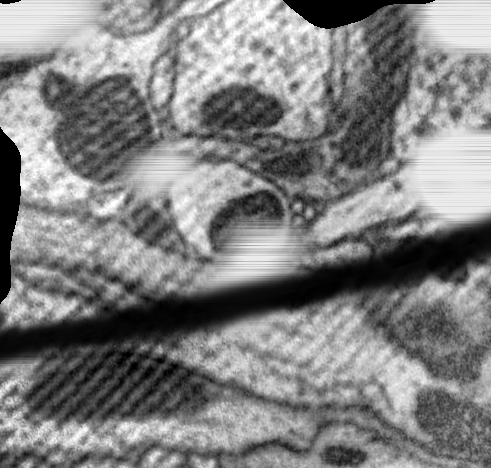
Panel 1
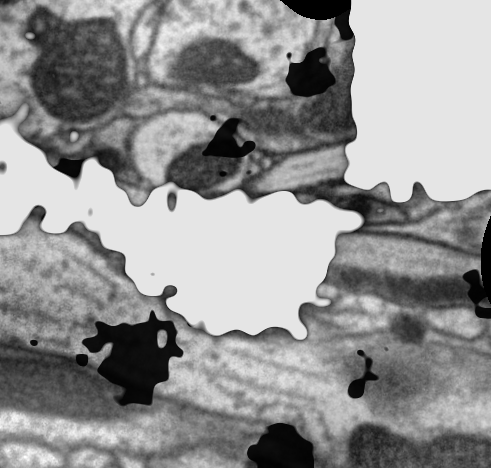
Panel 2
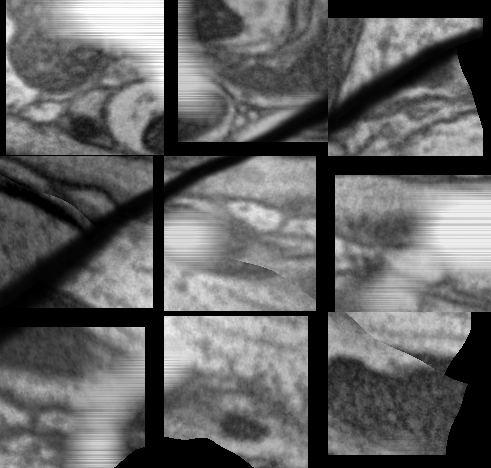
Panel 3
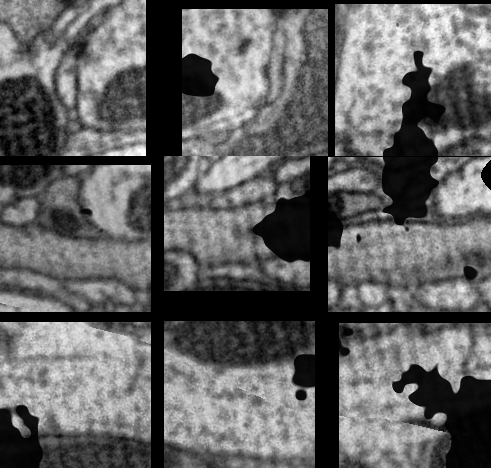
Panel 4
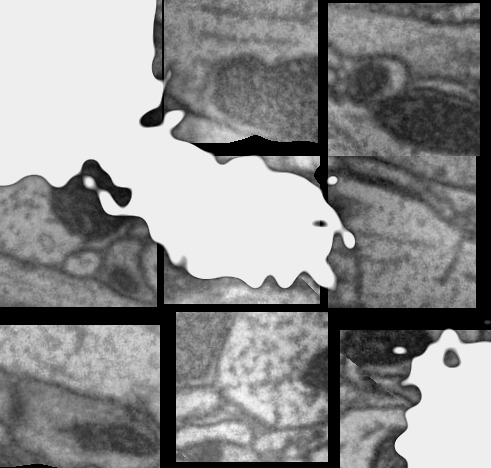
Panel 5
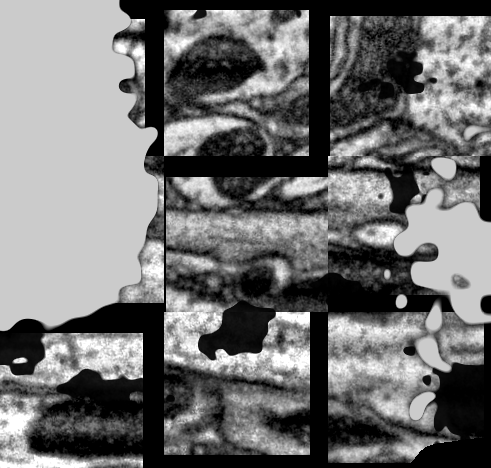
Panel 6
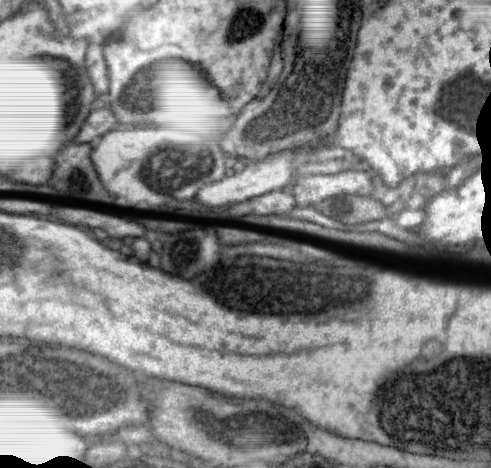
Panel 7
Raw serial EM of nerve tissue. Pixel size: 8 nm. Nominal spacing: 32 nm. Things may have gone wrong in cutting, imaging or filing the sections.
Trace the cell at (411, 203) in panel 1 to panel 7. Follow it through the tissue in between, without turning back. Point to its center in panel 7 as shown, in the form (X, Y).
(258, 179)

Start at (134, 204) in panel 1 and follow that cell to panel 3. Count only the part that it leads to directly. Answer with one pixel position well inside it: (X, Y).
(85, 114)

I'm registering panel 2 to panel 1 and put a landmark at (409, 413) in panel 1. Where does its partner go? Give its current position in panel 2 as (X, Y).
(344, 443)

